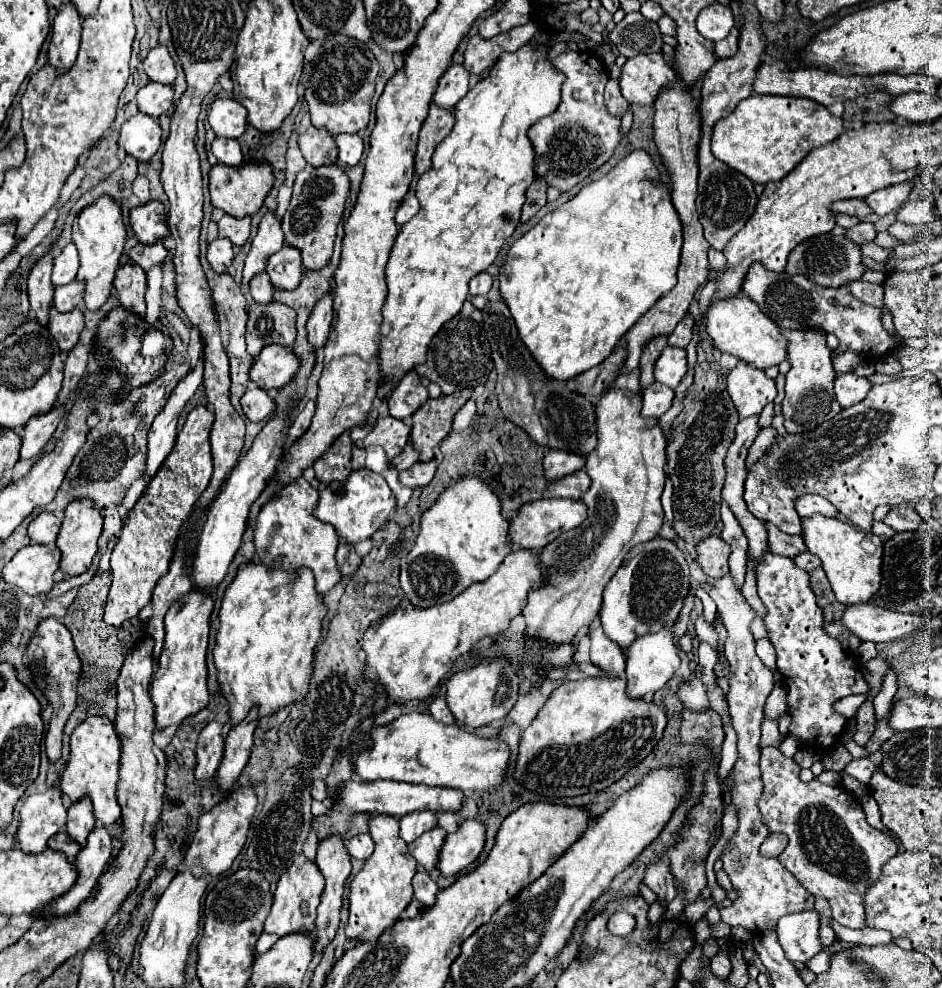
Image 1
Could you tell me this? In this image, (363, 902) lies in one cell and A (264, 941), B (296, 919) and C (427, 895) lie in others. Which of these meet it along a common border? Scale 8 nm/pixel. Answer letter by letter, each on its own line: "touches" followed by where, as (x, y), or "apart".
A: apart
B: apart
C: touches (412, 885)

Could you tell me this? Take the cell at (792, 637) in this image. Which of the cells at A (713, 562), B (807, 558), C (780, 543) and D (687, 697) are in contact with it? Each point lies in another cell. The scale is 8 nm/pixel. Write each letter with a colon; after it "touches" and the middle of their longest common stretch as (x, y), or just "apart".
A: apart
B: touches (799, 566)
C: touches (779, 554)
D: apart

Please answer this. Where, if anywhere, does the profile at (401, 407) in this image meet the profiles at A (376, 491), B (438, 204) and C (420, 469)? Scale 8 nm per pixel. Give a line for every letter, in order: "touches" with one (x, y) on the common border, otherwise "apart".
A: apart
B: touches (402, 376)
C: apart

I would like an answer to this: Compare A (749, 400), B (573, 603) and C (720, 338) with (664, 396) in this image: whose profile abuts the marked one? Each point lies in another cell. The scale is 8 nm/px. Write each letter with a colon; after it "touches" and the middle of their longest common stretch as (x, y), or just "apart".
A: apart
B: touches (640, 411)
C: apart

